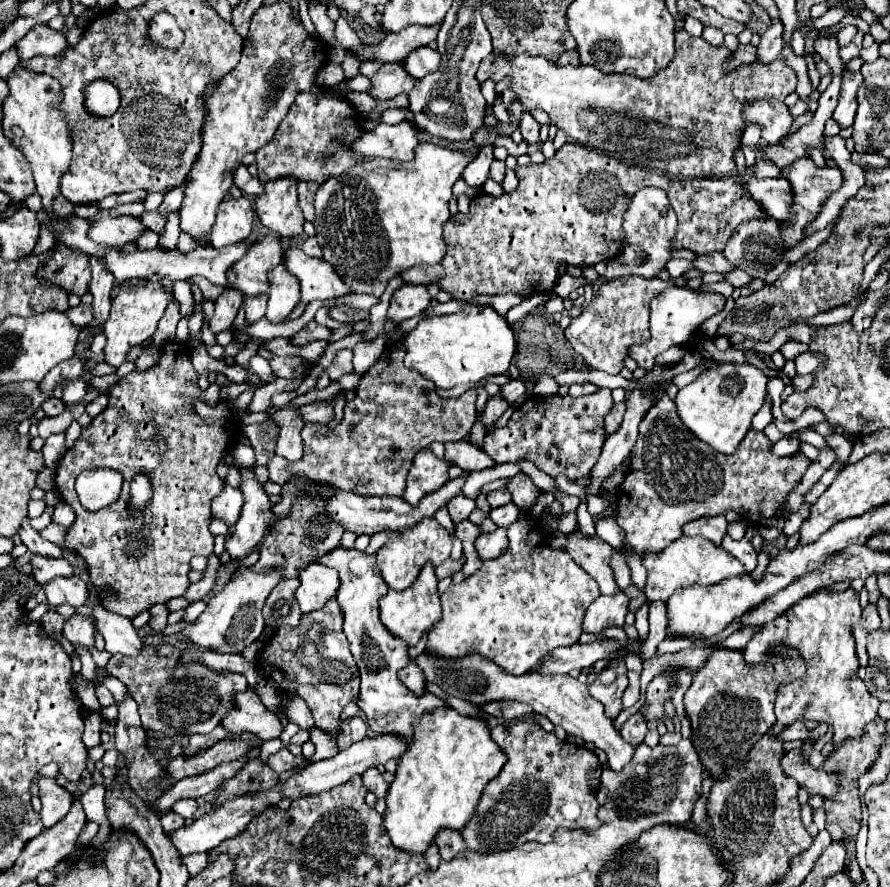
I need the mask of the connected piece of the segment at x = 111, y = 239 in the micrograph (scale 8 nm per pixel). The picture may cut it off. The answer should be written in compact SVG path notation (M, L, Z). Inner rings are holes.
M114 217L114 219L98 219L90 225L88 237L102 245L122 247L144 231L144 225L136 217Z

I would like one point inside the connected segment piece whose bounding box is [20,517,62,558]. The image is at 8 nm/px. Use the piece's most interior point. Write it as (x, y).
(30, 538)

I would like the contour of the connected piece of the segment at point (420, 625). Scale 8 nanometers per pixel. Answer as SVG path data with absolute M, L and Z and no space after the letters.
M426 563L416 577L416 581L404 589L404 591L394 591L390 589L382 599L380 599L380 619L388 627L388 631L396 637L402 637L410 647L416 645L422 637L424 631L432 629L436 621L442 617L442 607L440 607L440 593L438 593L438 577L434 573L434 565Z

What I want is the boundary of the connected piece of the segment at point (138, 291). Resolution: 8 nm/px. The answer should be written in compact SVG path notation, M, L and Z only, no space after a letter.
M128 281L120 283L118 293L112 299L110 319L104 325L104 335L106 335L104 355L106 355L106 361L114 367L120 367L126 359L126 353L134 345L142 343L144 339L150 339L154 335L158 321L162 319L170 301L172 301L172 293L166 291L166 287L160 281L158 283L148 281L148 283L136 283L136 285L130 285Z

